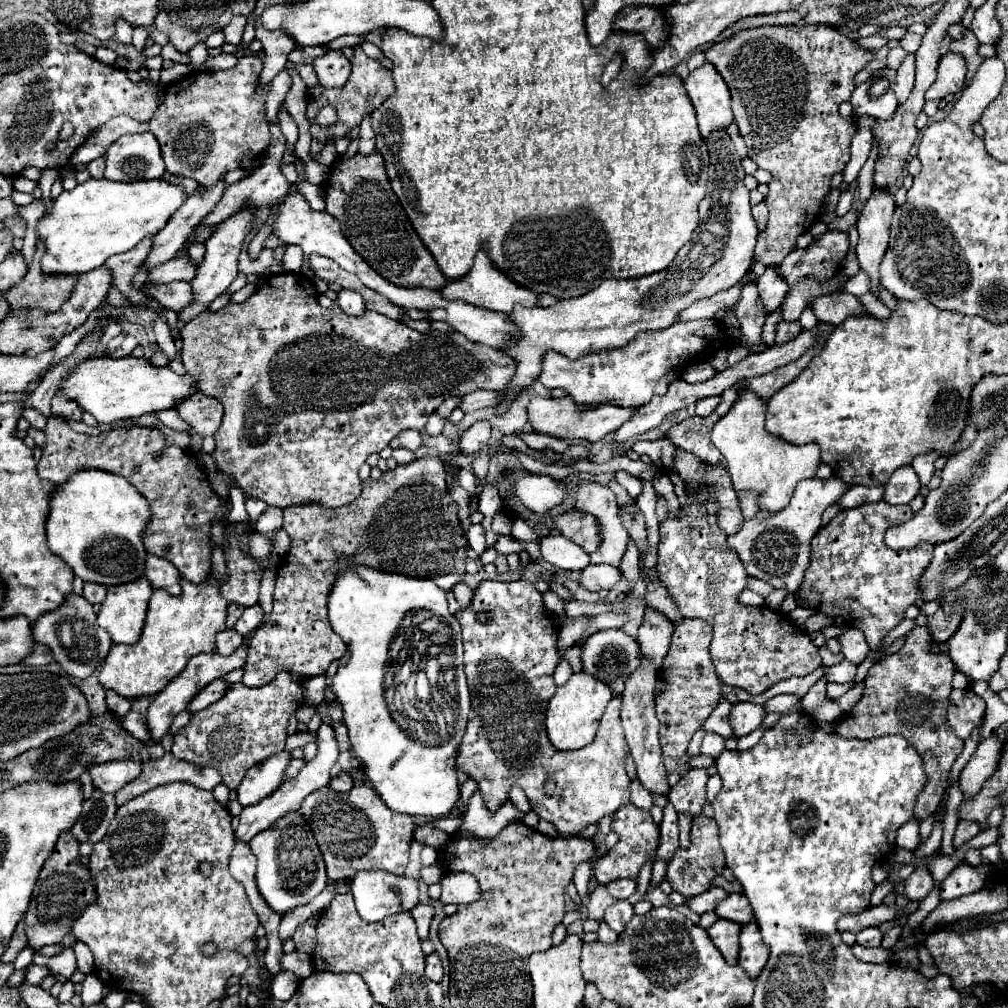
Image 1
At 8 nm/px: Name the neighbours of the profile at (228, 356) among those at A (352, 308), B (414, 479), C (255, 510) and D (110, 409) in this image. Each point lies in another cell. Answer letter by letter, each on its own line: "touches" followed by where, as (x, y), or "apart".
A: touches (350, 315)
B: touches (326, 507)
C: touches (257, 498)
D: touches (198, 380)

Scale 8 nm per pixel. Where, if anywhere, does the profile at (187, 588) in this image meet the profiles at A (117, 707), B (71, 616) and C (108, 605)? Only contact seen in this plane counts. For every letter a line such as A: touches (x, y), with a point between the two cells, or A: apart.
A: touches (118, 693)
B: touches (104, 658)
C: touches (142, 627)

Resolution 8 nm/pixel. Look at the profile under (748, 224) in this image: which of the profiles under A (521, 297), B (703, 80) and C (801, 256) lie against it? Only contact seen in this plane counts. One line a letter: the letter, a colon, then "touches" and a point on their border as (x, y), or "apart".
A: touches (524, 306)
B: touches (714, 131)
C: apart

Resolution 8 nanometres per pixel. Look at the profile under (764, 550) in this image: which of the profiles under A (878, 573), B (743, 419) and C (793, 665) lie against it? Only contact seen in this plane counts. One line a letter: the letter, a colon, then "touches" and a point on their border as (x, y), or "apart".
A: touches (809, 560)
B: touches (790, 497)
C: touches (738, 555)

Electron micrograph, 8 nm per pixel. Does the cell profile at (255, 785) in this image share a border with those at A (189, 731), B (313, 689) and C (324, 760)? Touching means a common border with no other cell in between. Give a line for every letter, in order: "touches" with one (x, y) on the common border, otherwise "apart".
A: touches (257, 764)
B: apart
C: touches (264, 796)

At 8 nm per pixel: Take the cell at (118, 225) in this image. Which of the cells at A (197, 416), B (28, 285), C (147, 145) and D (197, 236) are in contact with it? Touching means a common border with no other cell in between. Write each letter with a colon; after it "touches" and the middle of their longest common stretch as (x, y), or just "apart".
A: apart
B: touches (42, 267)
C: touches (133, 180)
D: apart

